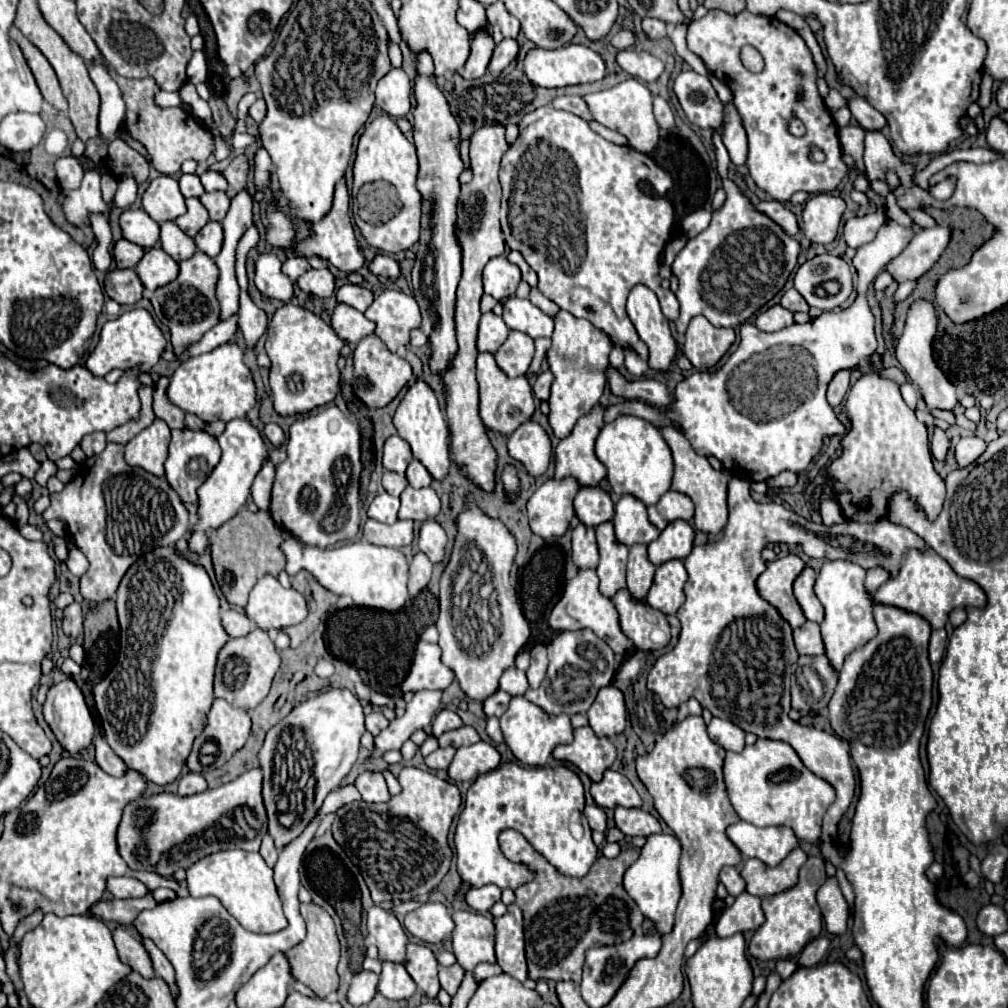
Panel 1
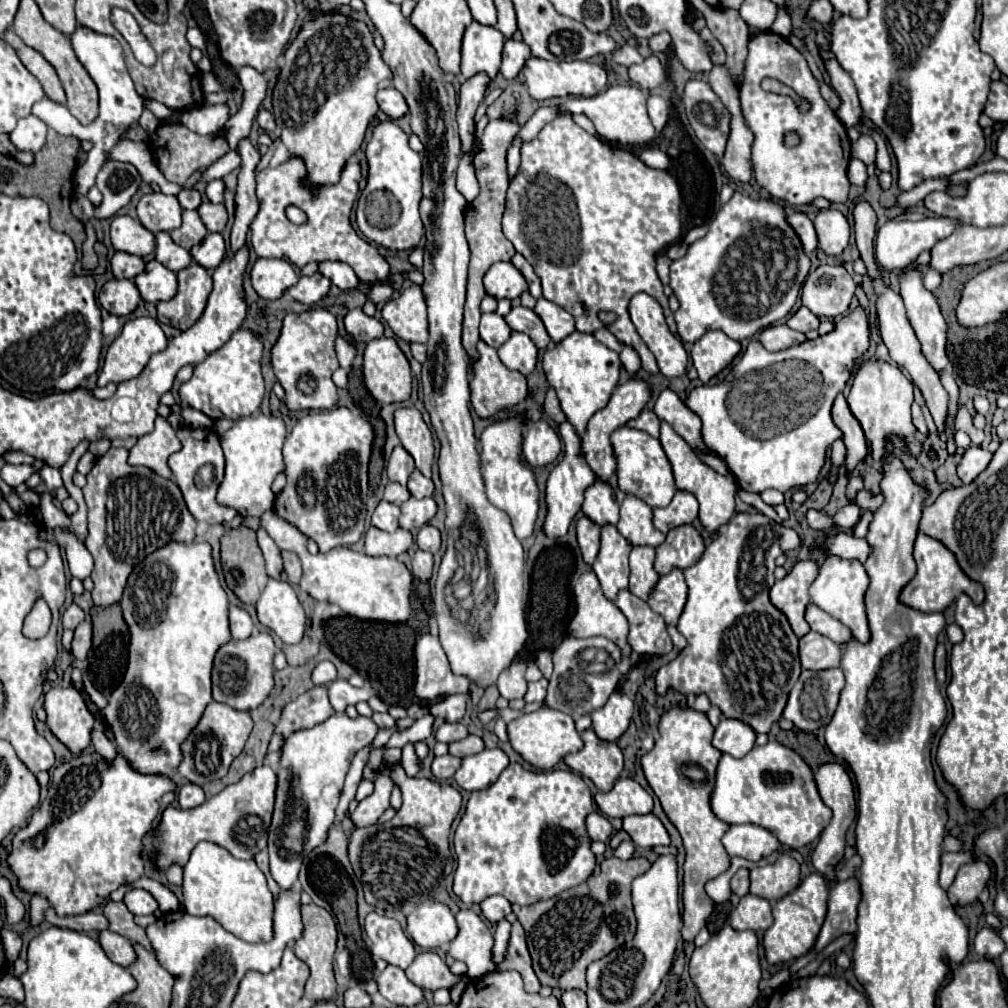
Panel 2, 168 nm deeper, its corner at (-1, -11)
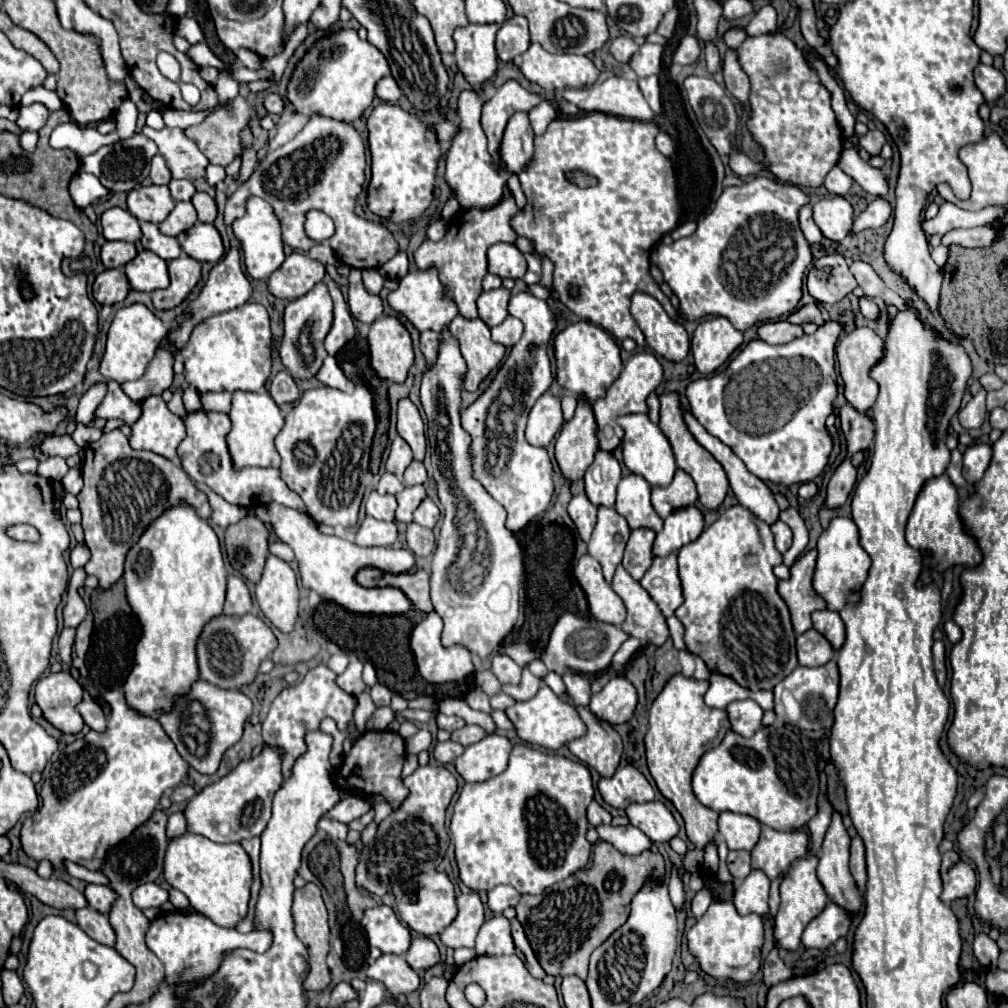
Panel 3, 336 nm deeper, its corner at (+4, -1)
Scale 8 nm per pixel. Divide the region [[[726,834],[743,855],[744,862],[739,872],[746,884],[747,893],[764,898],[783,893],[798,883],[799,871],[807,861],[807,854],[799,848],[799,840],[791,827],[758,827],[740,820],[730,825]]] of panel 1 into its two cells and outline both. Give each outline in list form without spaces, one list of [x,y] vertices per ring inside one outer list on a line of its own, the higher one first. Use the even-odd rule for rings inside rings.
[[[740,820],[730,825],[726,834],[744,859],[760,859],[770,868],[780,865],[788,854],[799,848],[796,834],[786,826],[758,827]]]
[[[797,848],[774,868],[768,867],[760,859],[744,859],[739,872],[746,884],[746,892],[764,898],[794,887],[799,880],[800,868],[806,861],[807,854]]]

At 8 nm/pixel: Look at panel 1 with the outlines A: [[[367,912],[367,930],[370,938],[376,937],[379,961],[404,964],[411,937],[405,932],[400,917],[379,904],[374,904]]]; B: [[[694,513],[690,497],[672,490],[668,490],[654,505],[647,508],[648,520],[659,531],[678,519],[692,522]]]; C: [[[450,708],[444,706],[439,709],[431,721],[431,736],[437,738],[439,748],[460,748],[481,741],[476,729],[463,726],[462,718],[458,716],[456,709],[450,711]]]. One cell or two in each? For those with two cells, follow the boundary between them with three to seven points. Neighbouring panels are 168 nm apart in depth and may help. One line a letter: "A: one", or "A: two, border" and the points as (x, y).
A: one
B: one
C: two, border (463, 726), (445, 730), (436, 737)

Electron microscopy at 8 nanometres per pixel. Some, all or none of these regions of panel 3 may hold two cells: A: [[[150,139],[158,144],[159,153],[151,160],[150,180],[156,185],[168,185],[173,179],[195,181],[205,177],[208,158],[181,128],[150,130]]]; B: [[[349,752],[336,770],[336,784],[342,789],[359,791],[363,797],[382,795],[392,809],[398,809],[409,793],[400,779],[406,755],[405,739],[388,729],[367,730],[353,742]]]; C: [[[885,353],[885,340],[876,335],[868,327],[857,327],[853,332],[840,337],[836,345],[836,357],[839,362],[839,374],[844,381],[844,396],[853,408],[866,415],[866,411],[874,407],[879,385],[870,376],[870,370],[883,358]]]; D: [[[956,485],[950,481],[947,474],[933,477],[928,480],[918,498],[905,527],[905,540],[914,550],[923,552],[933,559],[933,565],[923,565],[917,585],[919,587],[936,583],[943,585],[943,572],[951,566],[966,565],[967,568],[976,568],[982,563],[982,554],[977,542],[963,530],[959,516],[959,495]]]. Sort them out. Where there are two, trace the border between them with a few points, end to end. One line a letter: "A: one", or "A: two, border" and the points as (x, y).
A: two, border (159, 152), (167, 164), (172, 179)
B: one
C: one
D: one

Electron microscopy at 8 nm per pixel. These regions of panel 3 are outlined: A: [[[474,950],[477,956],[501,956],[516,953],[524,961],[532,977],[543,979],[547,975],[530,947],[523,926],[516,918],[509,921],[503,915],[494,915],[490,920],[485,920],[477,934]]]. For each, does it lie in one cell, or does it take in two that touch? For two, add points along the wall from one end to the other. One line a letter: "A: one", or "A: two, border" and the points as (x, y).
A: two, border (509, 921), (510, 935), (515, 952)

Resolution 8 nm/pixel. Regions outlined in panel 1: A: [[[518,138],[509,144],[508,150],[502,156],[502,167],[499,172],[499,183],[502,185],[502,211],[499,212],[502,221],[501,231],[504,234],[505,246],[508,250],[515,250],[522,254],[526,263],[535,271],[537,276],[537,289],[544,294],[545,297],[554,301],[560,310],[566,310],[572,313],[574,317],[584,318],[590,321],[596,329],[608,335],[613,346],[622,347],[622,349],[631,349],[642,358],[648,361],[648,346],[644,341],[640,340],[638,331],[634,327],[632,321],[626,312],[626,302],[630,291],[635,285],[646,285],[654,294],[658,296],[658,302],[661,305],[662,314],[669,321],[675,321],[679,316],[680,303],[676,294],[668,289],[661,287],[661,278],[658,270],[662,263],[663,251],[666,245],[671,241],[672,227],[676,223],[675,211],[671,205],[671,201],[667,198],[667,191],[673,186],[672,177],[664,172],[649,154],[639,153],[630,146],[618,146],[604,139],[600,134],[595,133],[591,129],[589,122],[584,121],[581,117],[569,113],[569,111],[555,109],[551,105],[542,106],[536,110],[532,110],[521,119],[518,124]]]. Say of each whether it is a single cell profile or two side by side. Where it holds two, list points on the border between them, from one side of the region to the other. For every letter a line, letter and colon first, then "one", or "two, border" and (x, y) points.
A: one

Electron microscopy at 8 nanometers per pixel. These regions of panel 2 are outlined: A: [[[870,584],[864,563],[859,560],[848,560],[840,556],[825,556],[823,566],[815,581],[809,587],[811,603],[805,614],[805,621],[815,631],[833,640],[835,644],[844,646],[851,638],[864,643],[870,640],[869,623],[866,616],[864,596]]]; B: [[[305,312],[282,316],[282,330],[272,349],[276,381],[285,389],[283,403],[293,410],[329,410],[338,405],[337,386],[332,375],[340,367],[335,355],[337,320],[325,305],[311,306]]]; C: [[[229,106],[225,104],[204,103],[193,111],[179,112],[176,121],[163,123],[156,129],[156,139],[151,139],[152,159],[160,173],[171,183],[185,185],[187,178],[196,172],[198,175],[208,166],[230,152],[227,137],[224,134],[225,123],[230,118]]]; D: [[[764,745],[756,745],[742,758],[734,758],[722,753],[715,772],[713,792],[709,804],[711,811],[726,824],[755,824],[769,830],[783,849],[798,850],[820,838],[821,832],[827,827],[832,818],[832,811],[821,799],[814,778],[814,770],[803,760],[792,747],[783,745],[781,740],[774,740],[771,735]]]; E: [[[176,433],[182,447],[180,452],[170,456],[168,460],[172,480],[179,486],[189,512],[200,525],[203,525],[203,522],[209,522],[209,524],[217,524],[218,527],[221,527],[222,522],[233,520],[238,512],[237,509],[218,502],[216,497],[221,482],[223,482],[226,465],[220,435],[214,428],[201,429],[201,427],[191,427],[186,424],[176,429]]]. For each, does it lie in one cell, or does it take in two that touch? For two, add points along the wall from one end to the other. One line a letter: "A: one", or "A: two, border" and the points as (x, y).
A: two, border (811, 603), (816, 604), (843, 623), (850, 630), (852, 637)
B: one
C: two, border (175, 121), (200, 135), (222, 132)
D: one
E: one

